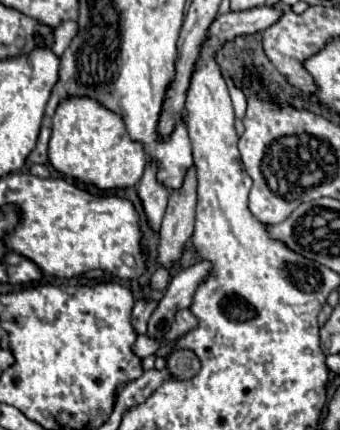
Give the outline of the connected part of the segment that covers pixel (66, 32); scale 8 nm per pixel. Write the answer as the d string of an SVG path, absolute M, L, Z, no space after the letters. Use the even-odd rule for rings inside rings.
M65 21L55 29L55 43L53 43L53 51L55 55L63 55L63 51L67 49L69 41L73 39L73 35L77 33L77 23L75 21Z

